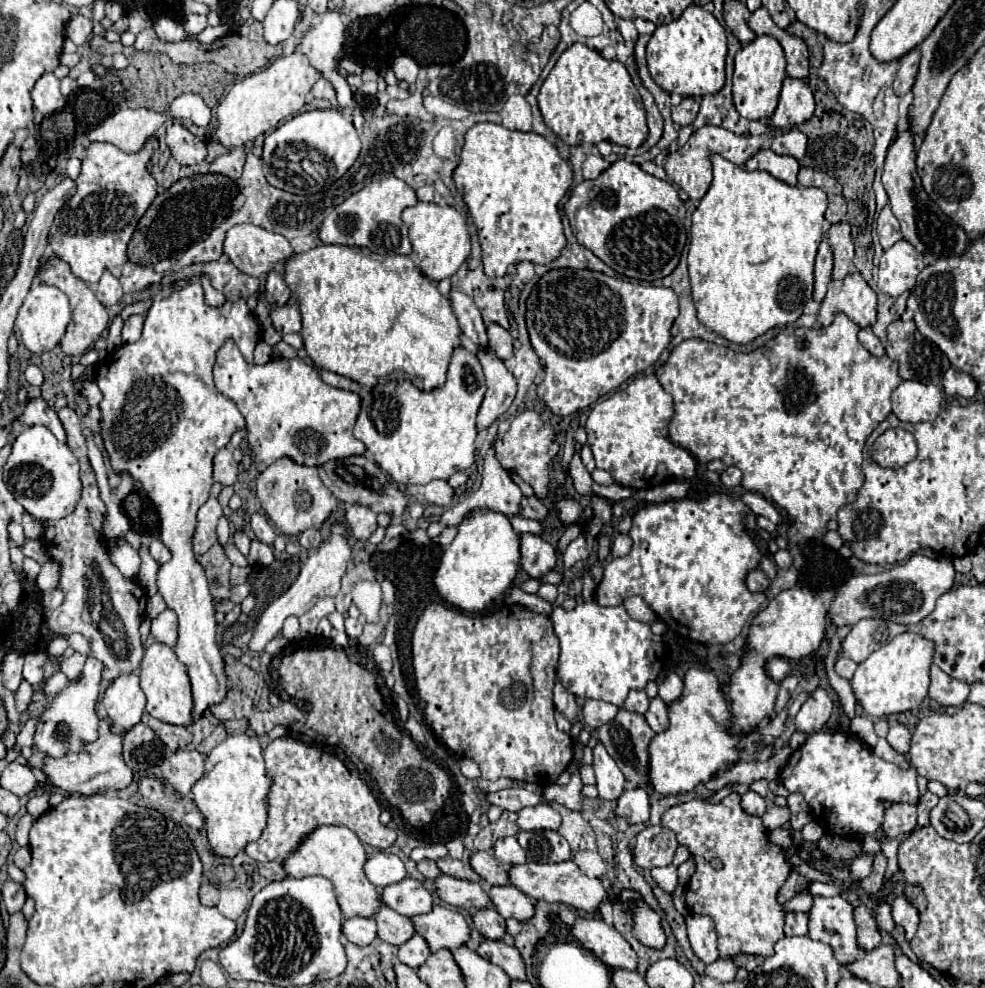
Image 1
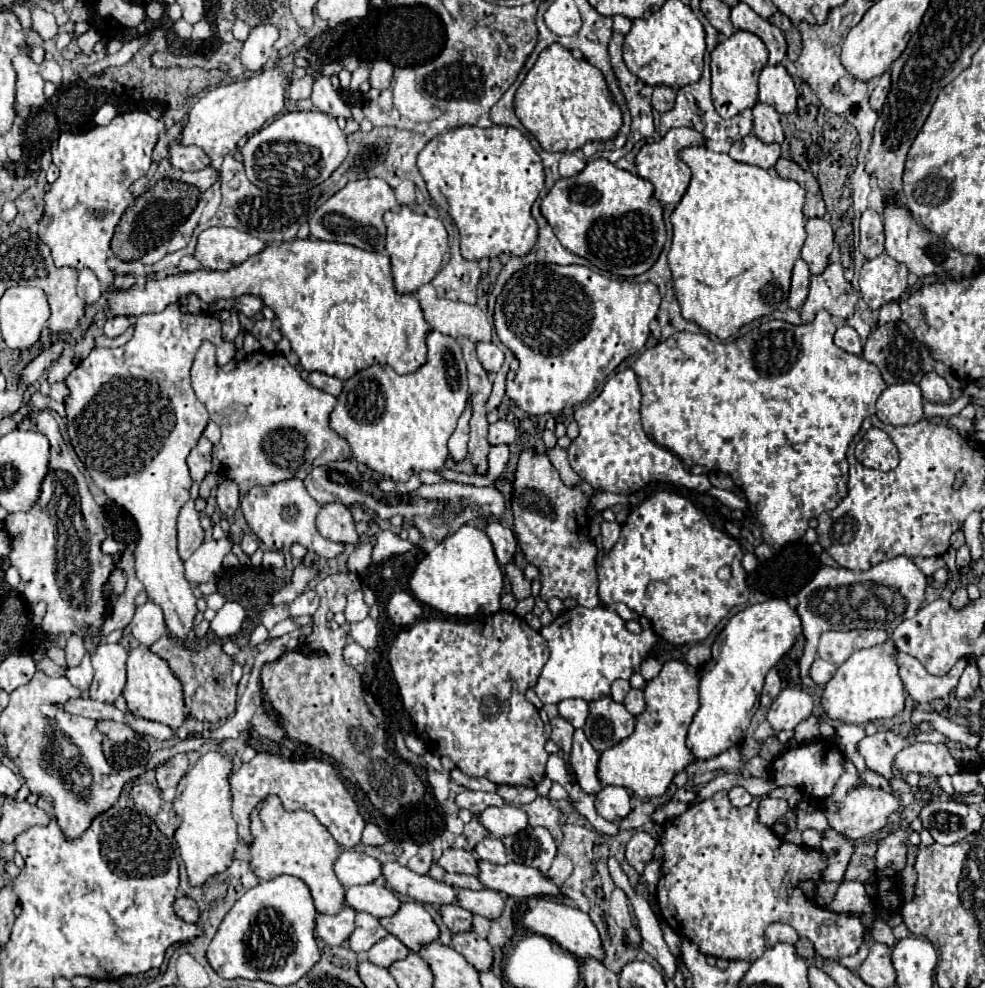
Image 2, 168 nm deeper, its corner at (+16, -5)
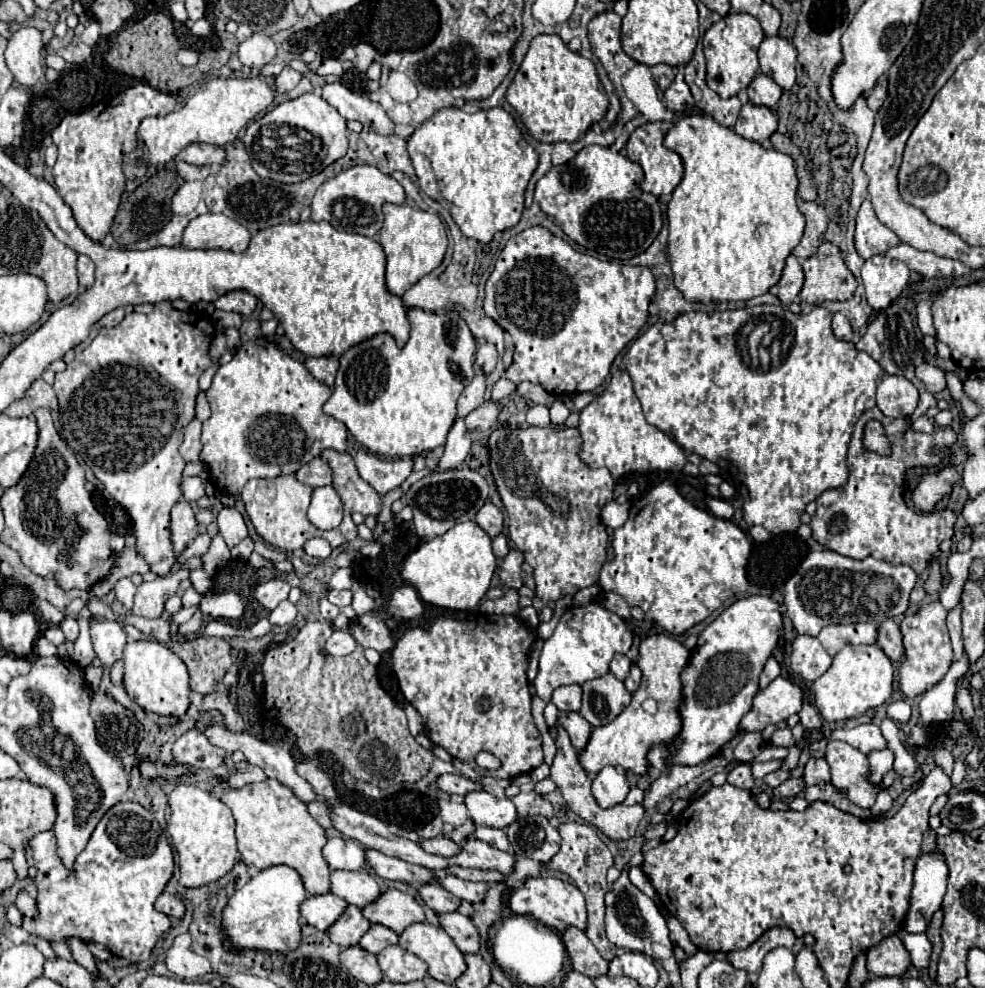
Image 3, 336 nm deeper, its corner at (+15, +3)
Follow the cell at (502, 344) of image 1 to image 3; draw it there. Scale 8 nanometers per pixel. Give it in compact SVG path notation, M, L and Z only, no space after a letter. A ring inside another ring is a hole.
M483 342L481 346L479 346L479 350L477 350L477 356L475 356L475 362L483 368L483 372L485 374L489 374L493 368L495 368L495 364L497 364L497 348L495 348L495 344L491 344L491 342Z

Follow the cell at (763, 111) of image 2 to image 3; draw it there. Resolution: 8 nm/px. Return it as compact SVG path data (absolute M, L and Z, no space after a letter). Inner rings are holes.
M759 74L747 88L749 94L749 102L755 106L765 106L765 108L773 108L779 98L781 98L781 88L773 82L773 78Z

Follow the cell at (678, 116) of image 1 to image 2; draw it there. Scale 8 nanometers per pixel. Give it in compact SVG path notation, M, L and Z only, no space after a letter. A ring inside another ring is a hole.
M656 86L654 94L652 94L652 108L662 114L674 106L674 100L676 100L676 88Z

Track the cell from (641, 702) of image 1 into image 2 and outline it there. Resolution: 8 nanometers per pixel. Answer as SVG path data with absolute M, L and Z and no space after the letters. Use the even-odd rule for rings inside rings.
M616 680L616 682L612 682L612 692L610 694L616 702L624 702L624 696L628 694L628 690L630 690L628 680Z

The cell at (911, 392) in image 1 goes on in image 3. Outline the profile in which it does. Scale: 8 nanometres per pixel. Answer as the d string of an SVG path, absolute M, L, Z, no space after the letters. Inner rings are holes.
M885 376L877 386L877 406L889 418L911 416L917 408L917 388L901 376Z

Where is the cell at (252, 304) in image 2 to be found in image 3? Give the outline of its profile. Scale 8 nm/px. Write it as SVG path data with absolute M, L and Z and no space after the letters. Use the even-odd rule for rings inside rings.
M233 290L233 292L223 294L219 300L215 300L213 306L217 310L237 312L241 316L249 316L249 314L253 314L253 310L257 306L257 298L245 290Z

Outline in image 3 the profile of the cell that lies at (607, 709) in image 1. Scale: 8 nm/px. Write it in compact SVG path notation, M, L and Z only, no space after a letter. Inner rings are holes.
M559 686L553 692L553 704L561 710L561 712L579 712L581 710L581 686Z

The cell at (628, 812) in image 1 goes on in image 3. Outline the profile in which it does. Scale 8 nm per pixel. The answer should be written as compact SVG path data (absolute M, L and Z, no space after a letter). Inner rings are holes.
M605 766L593 780L593 796L601 808L613 808L625 800L629 782L625 774L613 766Z

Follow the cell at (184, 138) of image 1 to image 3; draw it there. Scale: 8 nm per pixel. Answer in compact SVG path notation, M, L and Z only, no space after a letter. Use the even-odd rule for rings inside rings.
M193 142L183 150L183 160L197 166L209 166L209 164L223 164L225 162L225 150L213 144L201 144Z

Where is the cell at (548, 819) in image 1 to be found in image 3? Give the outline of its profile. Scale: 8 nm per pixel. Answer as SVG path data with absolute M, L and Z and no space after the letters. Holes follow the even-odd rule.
M485 790L465 796L465 806L477 826L507 828L517 820L517 810L509 798L497 798Z

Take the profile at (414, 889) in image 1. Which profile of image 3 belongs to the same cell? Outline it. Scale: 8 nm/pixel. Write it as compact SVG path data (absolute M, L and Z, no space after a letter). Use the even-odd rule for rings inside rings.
M333 870L331 872L331 892L347 900L349 904L365 908L381 896L383 888L365 870L359 870L359 872Z

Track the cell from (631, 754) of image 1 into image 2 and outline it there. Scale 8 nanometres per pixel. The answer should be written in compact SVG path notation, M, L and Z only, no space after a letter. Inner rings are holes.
M612 696L598 698L588 706L590 706L590 714L582 730L596 752L614 746L616 742L632 734L634 716L624 708L624 704L614 702Z

